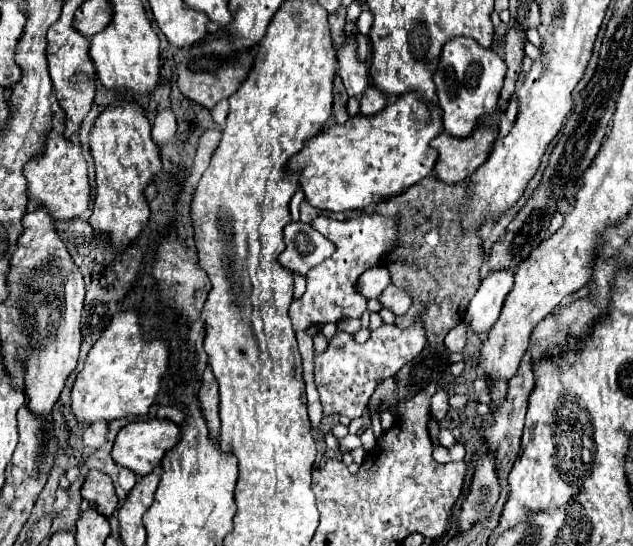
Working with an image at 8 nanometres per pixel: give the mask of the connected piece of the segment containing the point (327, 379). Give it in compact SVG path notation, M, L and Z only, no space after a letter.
M421 322L401 330L395 324L381 324L371 332L365 344L357 344L351 334L337 332L323 354L315 354L315 384L321 394L325 414L343 414L347 418L361 418L375 386L385 378L397 374L401 366L411 362L425 348L425 330Z

